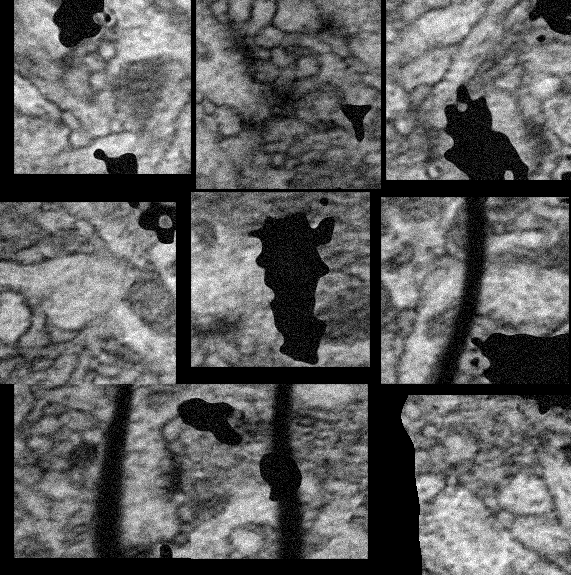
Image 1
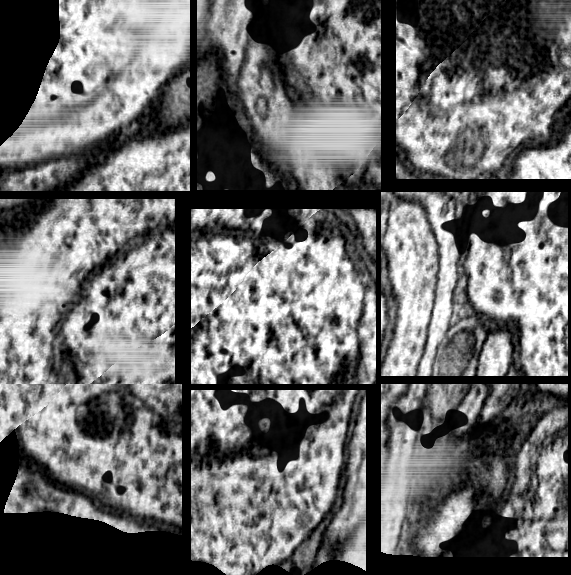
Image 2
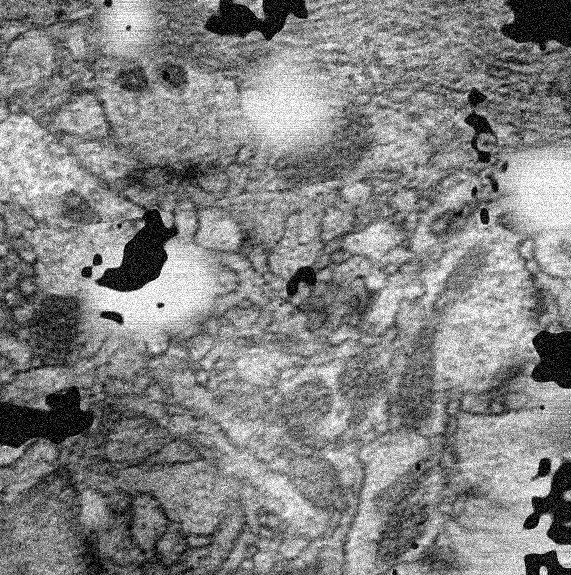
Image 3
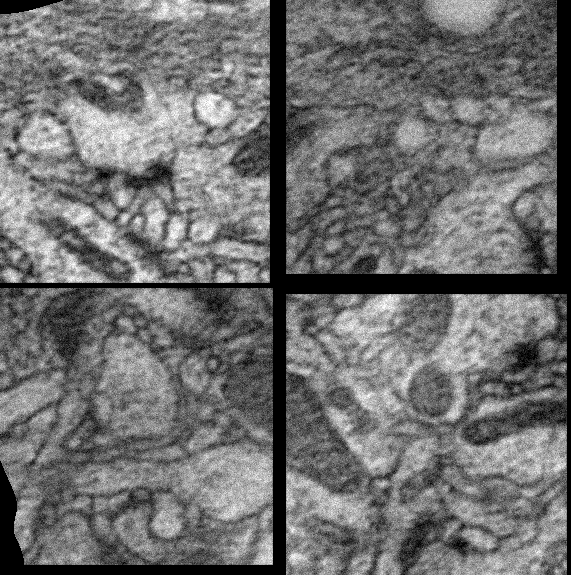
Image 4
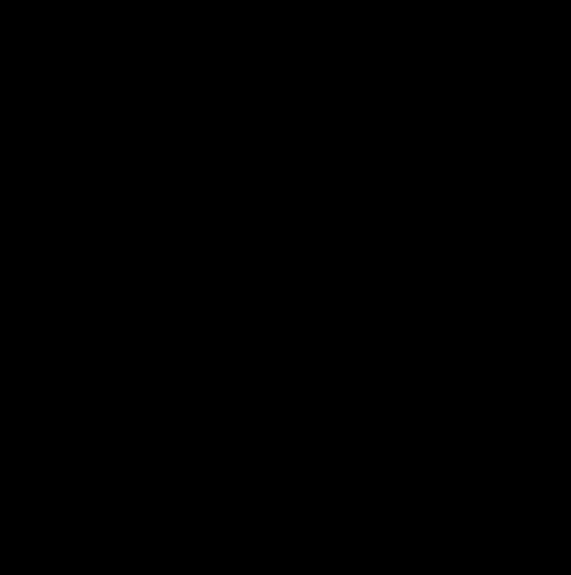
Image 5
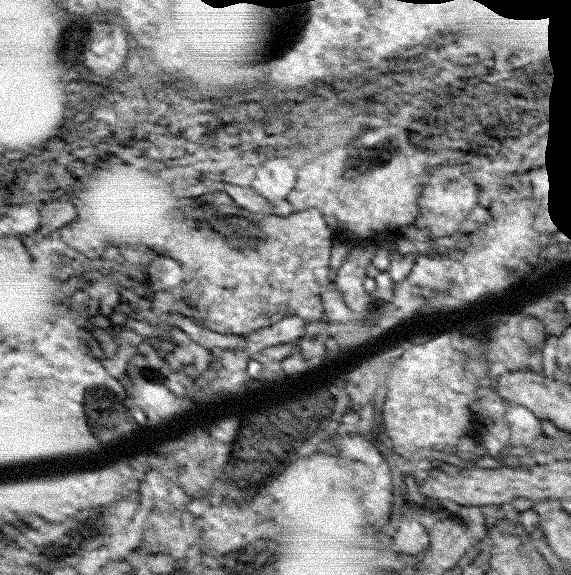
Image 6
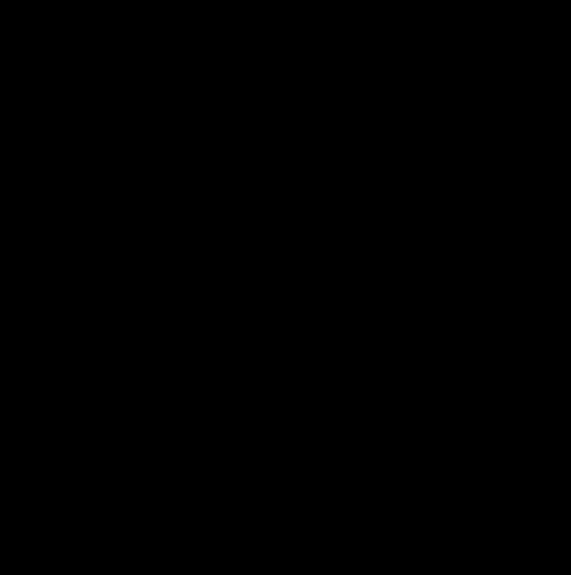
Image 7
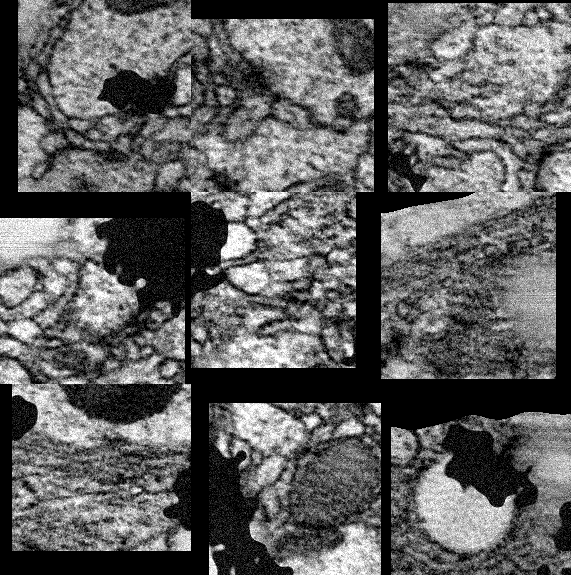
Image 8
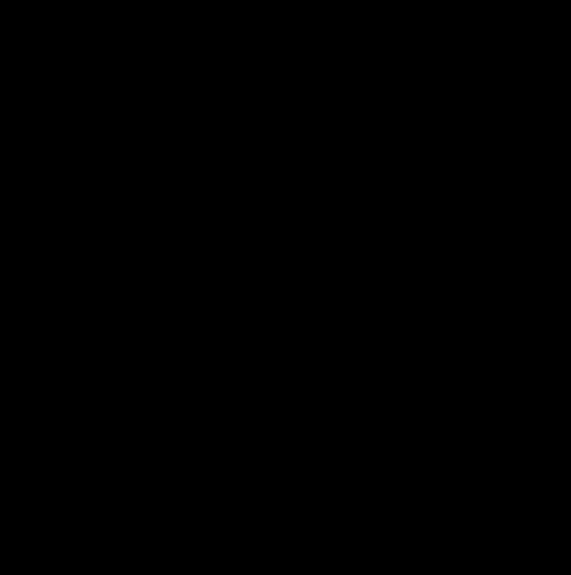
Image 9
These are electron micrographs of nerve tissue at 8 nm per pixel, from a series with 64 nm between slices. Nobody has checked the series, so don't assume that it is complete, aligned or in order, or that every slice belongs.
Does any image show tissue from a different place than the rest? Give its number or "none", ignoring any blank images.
2

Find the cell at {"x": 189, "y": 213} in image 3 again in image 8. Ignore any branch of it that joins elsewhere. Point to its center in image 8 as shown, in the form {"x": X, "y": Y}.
{"x": 28, "y": 331}

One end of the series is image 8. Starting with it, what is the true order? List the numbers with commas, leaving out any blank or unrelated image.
8, 6, 4, 1, 3

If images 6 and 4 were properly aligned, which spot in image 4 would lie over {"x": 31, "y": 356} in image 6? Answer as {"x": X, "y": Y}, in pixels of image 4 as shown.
{"x": 484, "y": 236}

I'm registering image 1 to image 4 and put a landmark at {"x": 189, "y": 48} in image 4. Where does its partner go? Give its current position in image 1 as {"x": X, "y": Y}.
{"x": 273, "y": 205}

